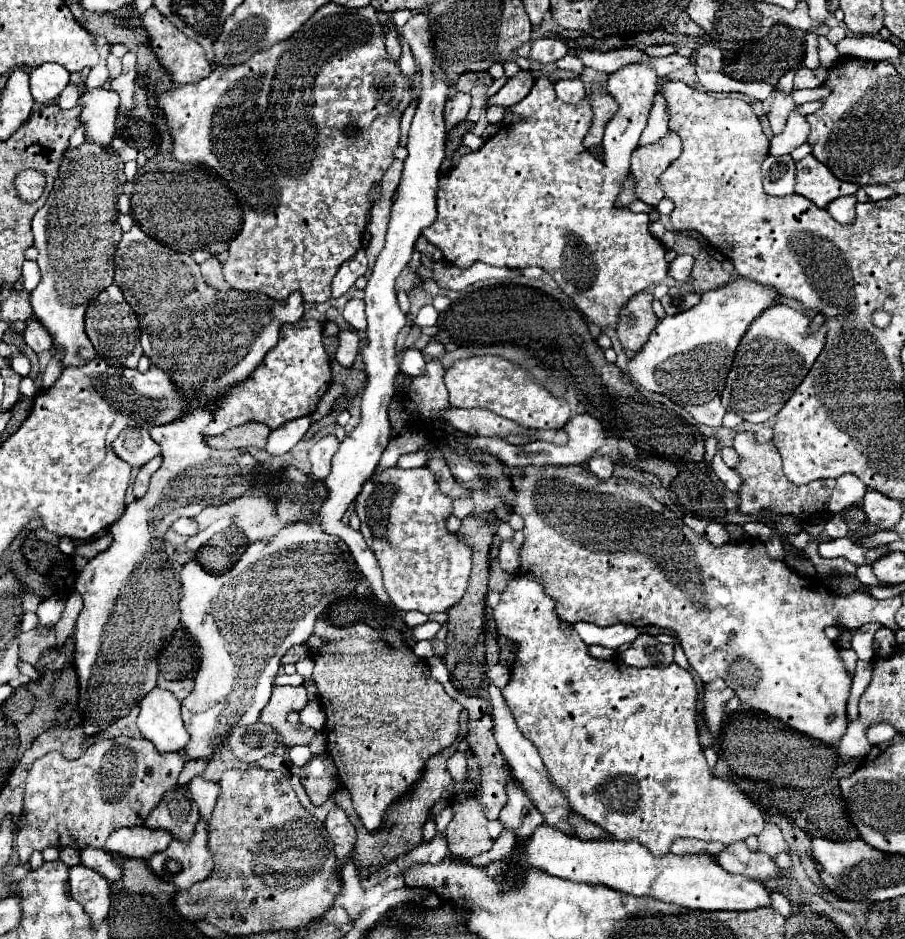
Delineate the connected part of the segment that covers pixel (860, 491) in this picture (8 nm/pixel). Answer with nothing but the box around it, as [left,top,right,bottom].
[829,474,867,514]

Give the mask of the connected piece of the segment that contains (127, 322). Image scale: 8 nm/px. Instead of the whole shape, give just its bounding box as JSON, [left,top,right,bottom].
[85,284,143,368]

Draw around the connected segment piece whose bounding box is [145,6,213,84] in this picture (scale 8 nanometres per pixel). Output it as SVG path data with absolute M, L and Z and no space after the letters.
M151 6L145 12L145 16L147 16L145 24L147 24L149 48L155 54L155 58L159 60L159 64L169 72L173 84L195 84L213 70L203 52L203 46L195 44L195 40L191 40L183 32L179 32L179 28L175 28L175 24L171 24L171 20L167 20L161 12L157 12L155 6Z

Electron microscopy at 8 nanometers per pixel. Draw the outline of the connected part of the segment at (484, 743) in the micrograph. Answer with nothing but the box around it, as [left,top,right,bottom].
[427,656,513,820]

